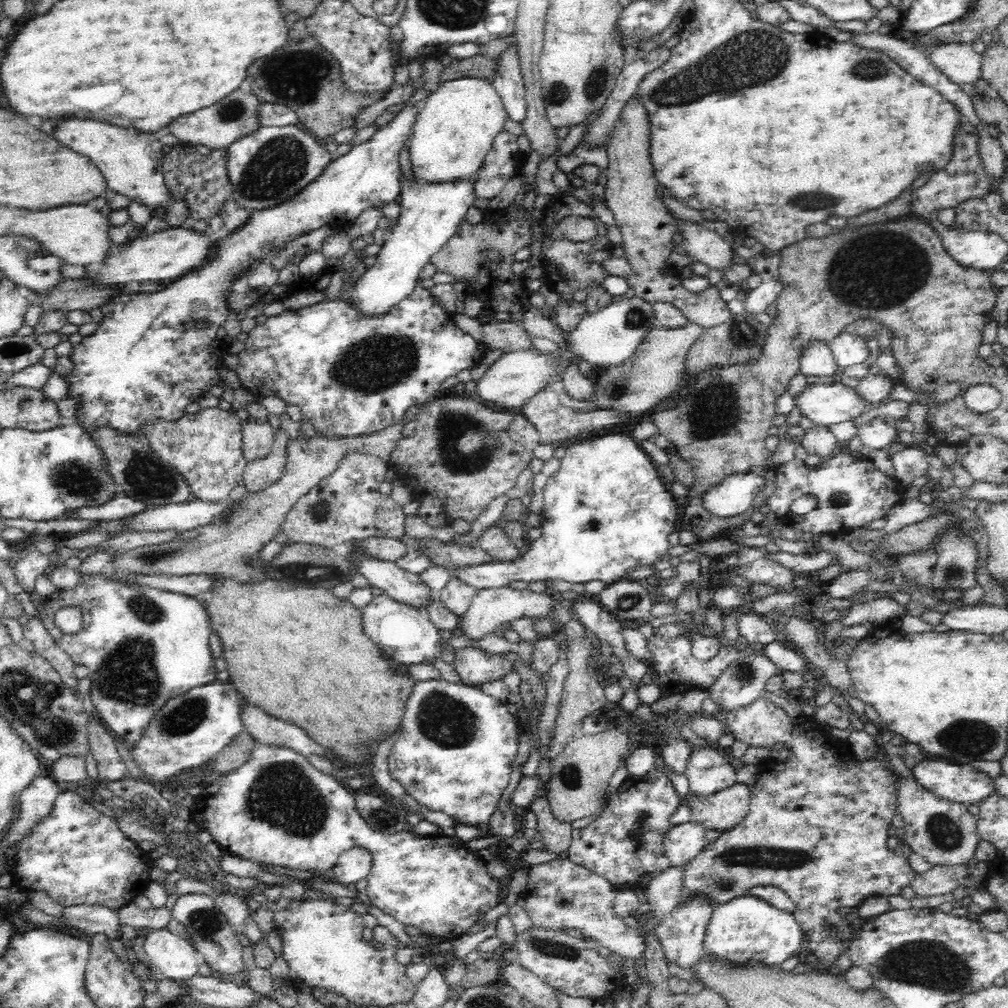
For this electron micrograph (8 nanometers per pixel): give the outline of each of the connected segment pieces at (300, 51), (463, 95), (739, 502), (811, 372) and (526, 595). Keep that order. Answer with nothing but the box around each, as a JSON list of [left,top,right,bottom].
[[244,14,392,142],[410,78,506,186],[704,474,766,516],[798,342,842,380],[460,584,562,640]]

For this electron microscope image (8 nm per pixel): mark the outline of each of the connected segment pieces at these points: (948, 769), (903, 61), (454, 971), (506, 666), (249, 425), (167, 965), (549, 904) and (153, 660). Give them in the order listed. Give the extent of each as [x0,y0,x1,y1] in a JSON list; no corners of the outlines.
[[910,756,994,804],[850,28,1006,180],[446,924,498,986],[454,644,516,686],[244,422,278,460],[144,928,204,980],[520,858,646,964],[40,568,218,744]]

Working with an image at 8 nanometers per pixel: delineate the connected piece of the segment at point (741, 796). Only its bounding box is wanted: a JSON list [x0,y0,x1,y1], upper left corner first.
[684,784,752,832]

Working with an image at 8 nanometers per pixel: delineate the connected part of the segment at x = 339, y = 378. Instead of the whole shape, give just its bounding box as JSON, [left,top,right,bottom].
[236,284,490,434]

